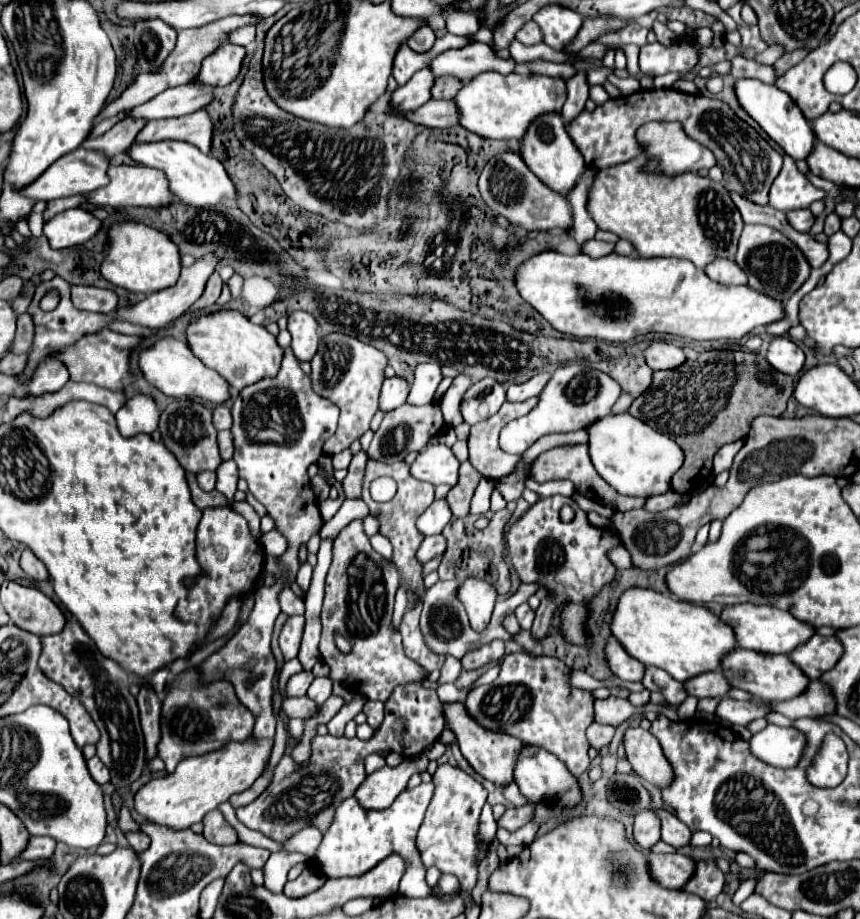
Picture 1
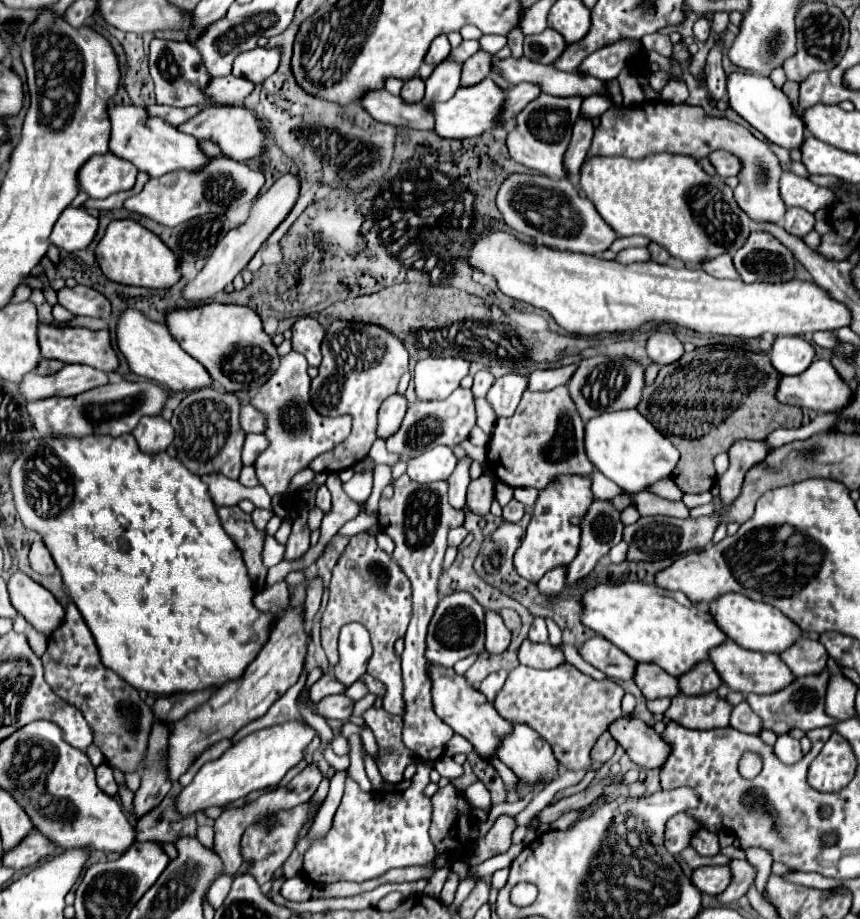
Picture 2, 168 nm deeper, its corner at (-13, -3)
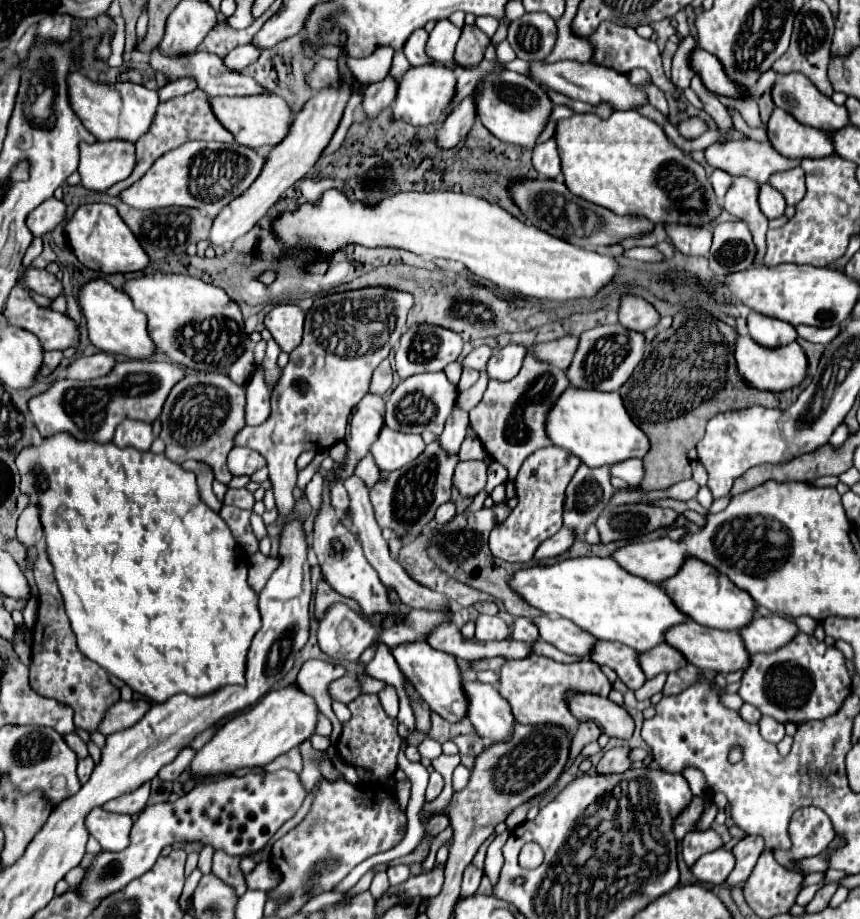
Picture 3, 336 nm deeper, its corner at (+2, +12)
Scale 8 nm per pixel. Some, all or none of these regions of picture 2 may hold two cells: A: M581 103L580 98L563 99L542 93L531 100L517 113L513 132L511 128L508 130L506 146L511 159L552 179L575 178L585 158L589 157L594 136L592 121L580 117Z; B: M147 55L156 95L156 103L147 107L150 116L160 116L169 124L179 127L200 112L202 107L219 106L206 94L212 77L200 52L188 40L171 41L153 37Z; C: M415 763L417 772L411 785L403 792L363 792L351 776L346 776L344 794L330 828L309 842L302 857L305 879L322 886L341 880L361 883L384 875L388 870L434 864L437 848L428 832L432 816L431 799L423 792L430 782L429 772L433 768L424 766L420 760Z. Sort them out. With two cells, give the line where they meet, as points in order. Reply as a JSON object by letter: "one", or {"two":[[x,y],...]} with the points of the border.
{"A":{"two":[[579,116],[572,125],[570,139],[562,155],[563,171],[567,176]]},"B":{"two":[[156,103],[175,106],[195,104],[201,107]]},"C":"one"}

